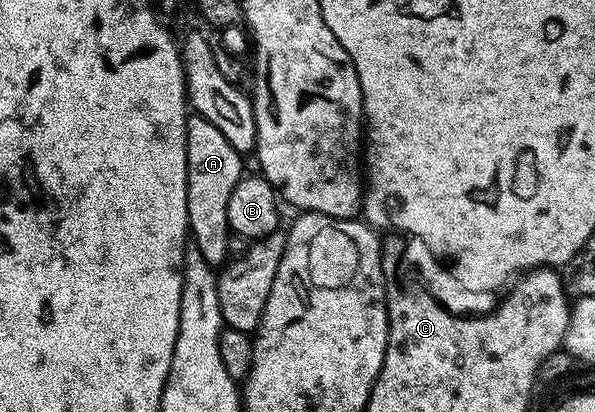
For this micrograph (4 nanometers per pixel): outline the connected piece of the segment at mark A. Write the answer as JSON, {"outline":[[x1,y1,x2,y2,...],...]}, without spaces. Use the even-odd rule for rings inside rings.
{"outline":[[192,114,186,120,186,201,188,202,189,233,194,247,200,250,204,260,210,266,221,267,227,261,228,238,231,230,228,226,228,201,235,189,236,182,242,179,245,169,242,160,243,155,235,150,212,122,208,122,202,116]]}

